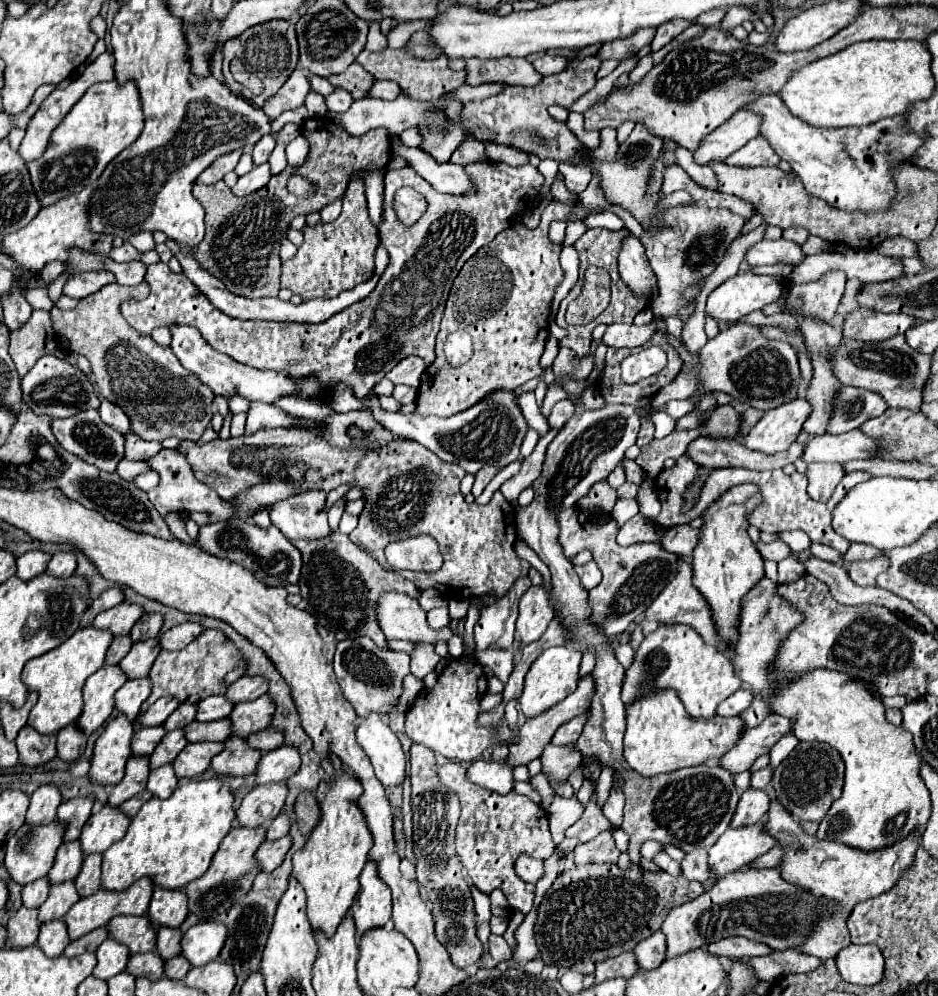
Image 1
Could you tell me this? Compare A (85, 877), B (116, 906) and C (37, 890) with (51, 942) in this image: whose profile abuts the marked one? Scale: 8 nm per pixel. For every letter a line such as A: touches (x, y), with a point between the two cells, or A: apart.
A: apart
B: touches (67, 929)
C: apart

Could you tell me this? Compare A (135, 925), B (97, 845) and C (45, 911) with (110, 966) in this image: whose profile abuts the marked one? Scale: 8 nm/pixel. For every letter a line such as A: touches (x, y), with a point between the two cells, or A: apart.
A: touches (122, 943)
B: apart
C: apart

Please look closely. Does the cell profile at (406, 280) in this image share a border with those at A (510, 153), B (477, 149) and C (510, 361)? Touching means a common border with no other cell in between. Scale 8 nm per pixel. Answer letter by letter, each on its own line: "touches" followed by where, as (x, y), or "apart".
A: touches (507, 164)
B: touches (476, 162)
C: touches (452, 283)

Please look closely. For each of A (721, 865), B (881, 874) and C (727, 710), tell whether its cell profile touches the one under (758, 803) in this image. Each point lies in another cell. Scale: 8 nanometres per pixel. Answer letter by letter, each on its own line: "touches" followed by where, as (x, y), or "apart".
A: touches (745, 826)
B: touches (768, 807)
C: apart

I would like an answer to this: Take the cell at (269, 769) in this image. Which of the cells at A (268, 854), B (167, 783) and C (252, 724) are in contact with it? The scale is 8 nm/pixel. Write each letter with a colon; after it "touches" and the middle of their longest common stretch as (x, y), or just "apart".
A: apart
B: apart
C: apart

